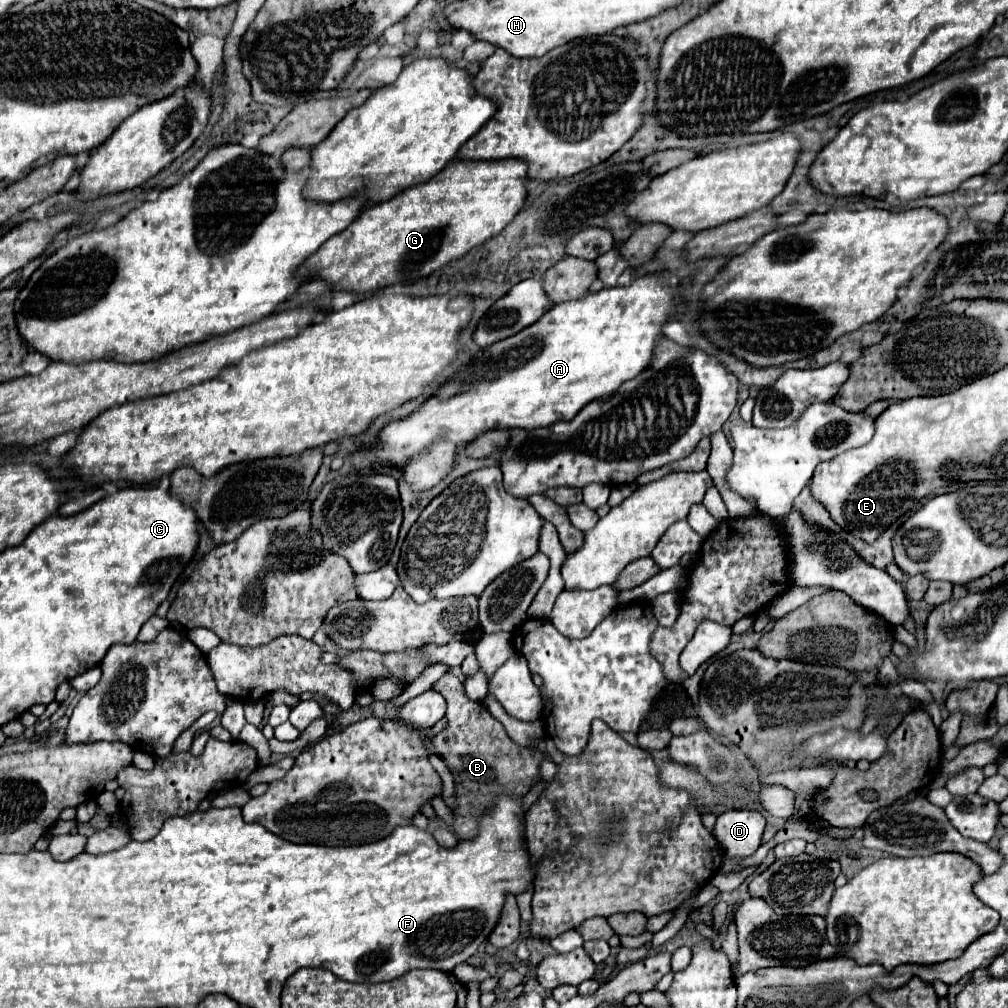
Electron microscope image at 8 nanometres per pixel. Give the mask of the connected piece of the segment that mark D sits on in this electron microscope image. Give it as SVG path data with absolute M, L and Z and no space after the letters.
M726 810L716 818L714 836L728 856L752 856L766 826L766 818L754 810Z

